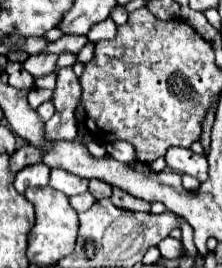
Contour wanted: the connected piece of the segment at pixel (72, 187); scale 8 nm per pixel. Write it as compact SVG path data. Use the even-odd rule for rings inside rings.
M52 170L50 172L50 186L54 190L64 192L66 196L76 196L76 194L82 194L88 190L88 180L74 176L70 172L64 172L64 170Z

